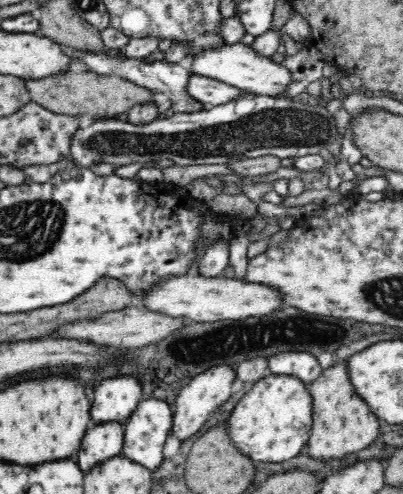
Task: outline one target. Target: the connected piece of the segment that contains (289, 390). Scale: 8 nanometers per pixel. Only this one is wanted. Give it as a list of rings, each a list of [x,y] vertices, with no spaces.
[[[287,374],[258,380],[228,418],[228,434],[236,448],[264,463],[282,462],[299,455],[309,441],[313,423],[313,398],[306,386],[296,376]]]

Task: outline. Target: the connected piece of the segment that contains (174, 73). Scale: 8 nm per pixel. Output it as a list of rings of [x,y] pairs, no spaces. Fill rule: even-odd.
[[[64,48],[64,53],[68,55],[70,64],[80,64],[80,68],[86,66],[86,71],[101,76],[116,76],[122,79],[128,79],[129,82],[134,82],[138,86],[149,89],[154,92],[162,92],[172,100],[173,111],[175,113],[202,111],[205,106],[190,97],[186,93],[186,86],[191,78],[191,72],[186,63],[183,62],[168,62],[163,60],[145,61],[145,58],[128,58],[119,50],[78,50],[77,48]]]

